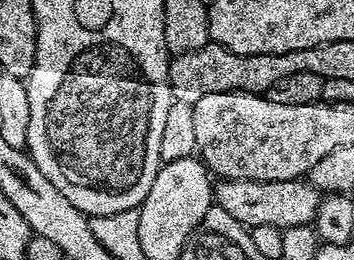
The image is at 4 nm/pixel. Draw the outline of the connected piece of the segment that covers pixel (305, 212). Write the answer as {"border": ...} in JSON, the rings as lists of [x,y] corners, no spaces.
{"border":[[[224,178],[213,186],[213,202],[233,220],[248,228],[269,224],[278,230],[288,230],[294,226],[310,226],[315,221],[321,201],[320,191],[307,180],[273,180],[258,182],[257,180],[237,180]]]}

